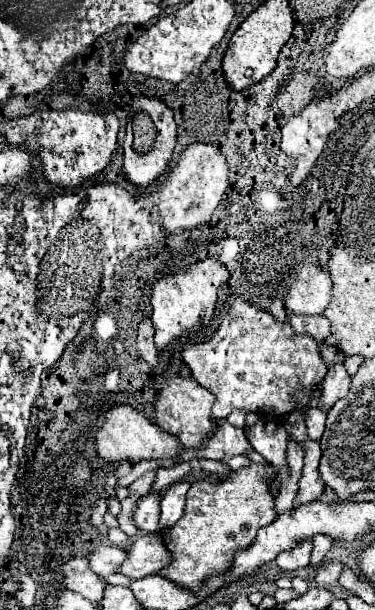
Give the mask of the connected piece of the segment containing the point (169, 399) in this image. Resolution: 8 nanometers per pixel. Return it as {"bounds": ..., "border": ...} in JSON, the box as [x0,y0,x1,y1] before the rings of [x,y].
{"bounds":[155,376,215,450],"border":[[[181,376],[171,378],[161,386],[159,398],[155,402],[157,424],[165,432],[177,436],[185,448],[197,450],[207,442],[207,438],[215,430],[215,422],[213,422],[213,416],[211,416],[213,404],[215,404],[215,396],[207,388],[203,388],[197,380],[189,380],[189,378],[181,378]]]}

